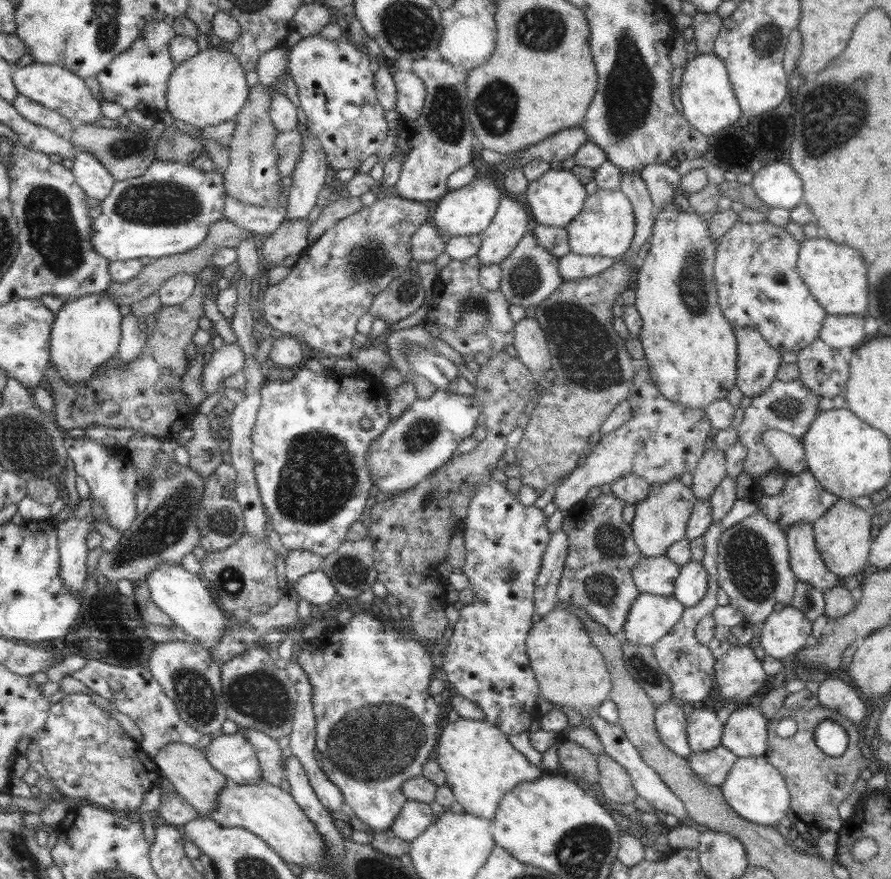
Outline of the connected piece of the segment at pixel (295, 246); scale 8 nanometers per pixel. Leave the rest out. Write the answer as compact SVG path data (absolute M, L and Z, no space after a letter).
M308 217L285 219L273 233L263 237L262 253L270 264L283 264L284 258L300 255L309 245L308 236L311 223Z

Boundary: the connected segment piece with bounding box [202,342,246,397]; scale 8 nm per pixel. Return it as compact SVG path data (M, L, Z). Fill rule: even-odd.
M238 342L223 343L220 348L214 349L212 358L202 368L202 381L206 397L212 395L226 378L242 371L244 362L246 362L246 357Z

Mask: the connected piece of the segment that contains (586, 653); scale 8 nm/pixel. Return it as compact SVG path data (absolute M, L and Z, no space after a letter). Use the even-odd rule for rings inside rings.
M555 608L542 617L540 622L533 624L526 642L526 653L530 660L532 671L536 675L536 681L540 685L540 694L553 703L556 706L555 708L570 706L576 709L587 721L589 713L595 712L602 702L609 698L612 690L610 672L606 668L604 658L592 643L588 629L584 627L581 619L572 612L565 610L565 608Z

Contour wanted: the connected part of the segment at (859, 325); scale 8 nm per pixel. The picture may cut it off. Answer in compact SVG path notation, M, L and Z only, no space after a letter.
M827 315L820 336L832 348L850 348L866 342L863 315Z

